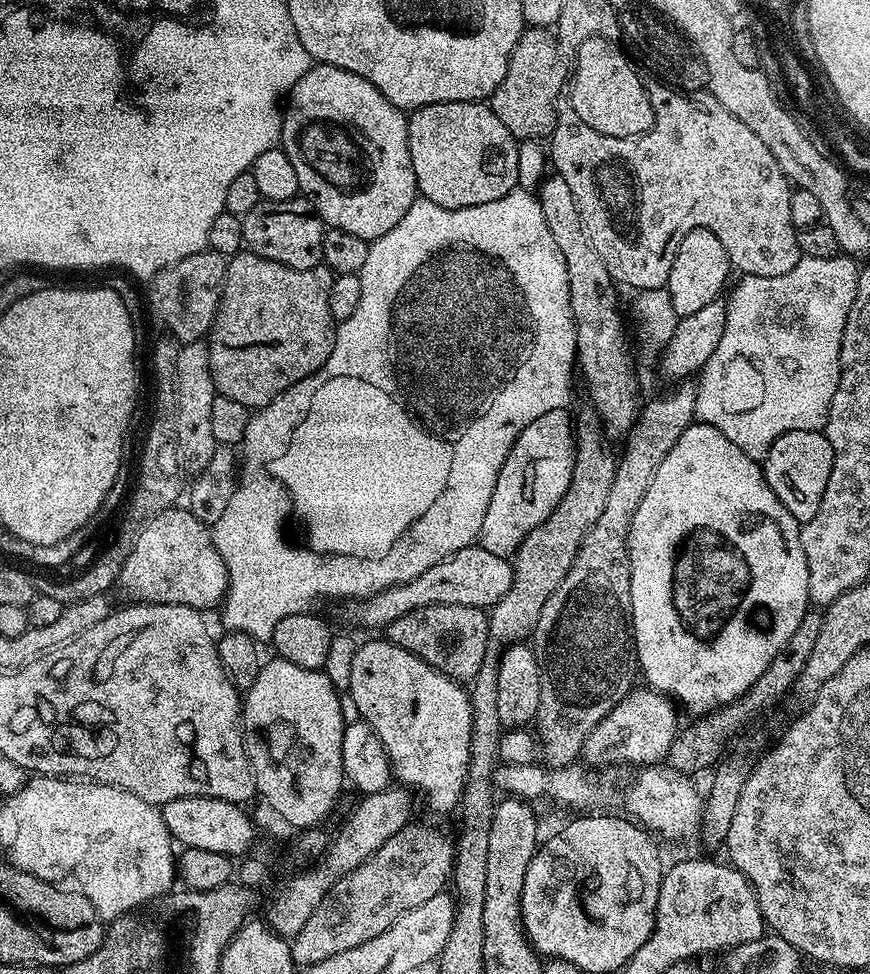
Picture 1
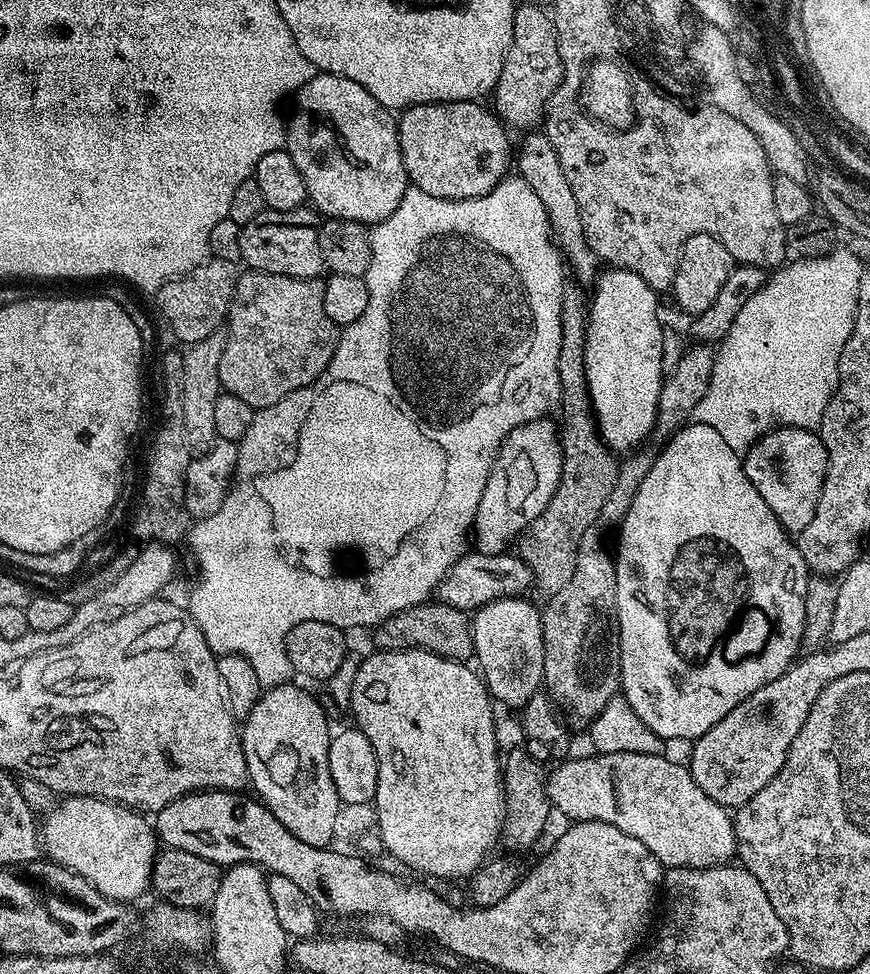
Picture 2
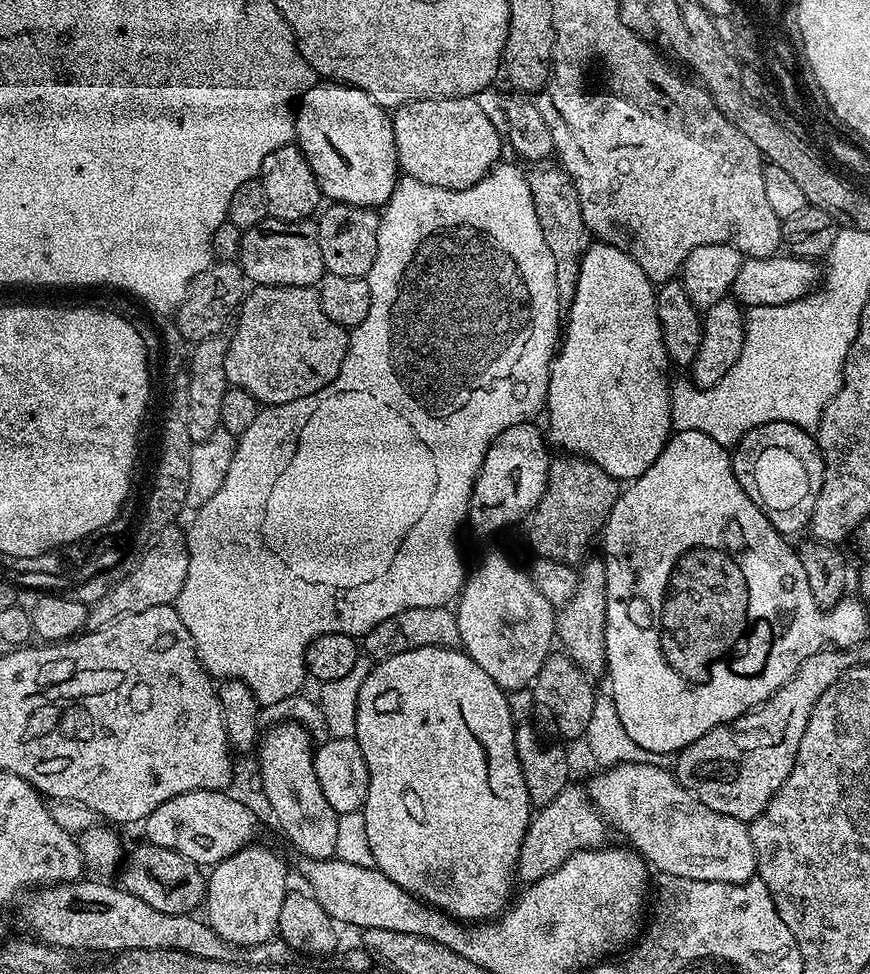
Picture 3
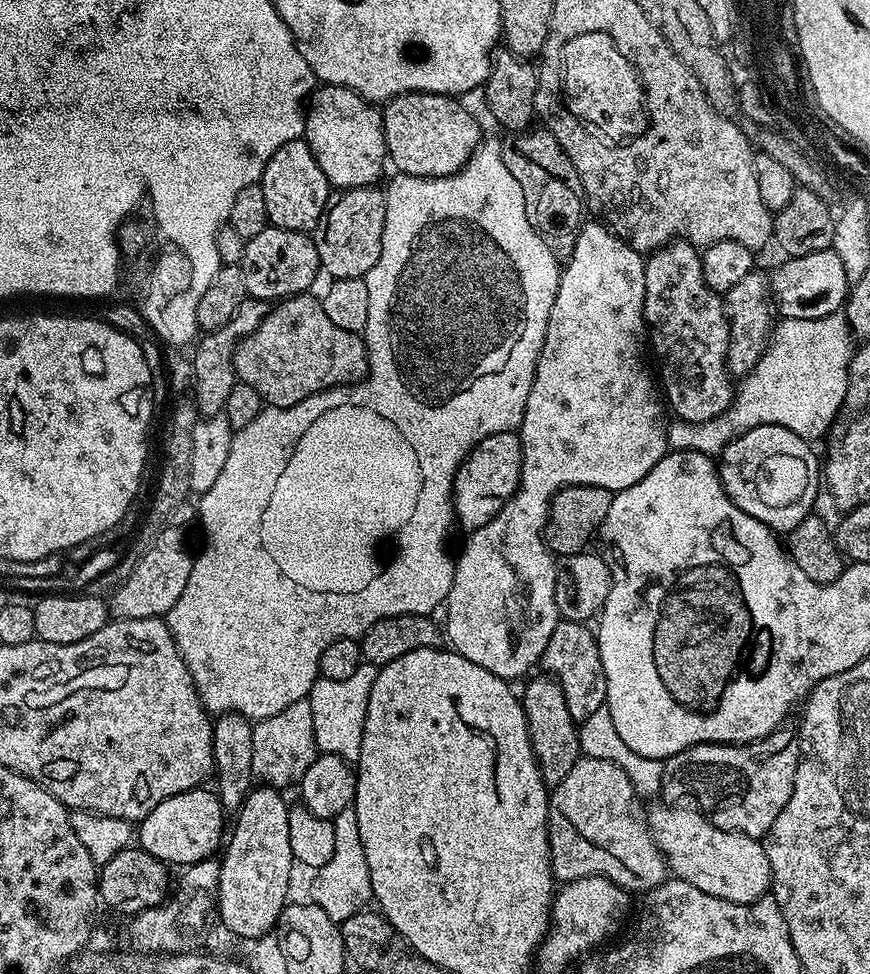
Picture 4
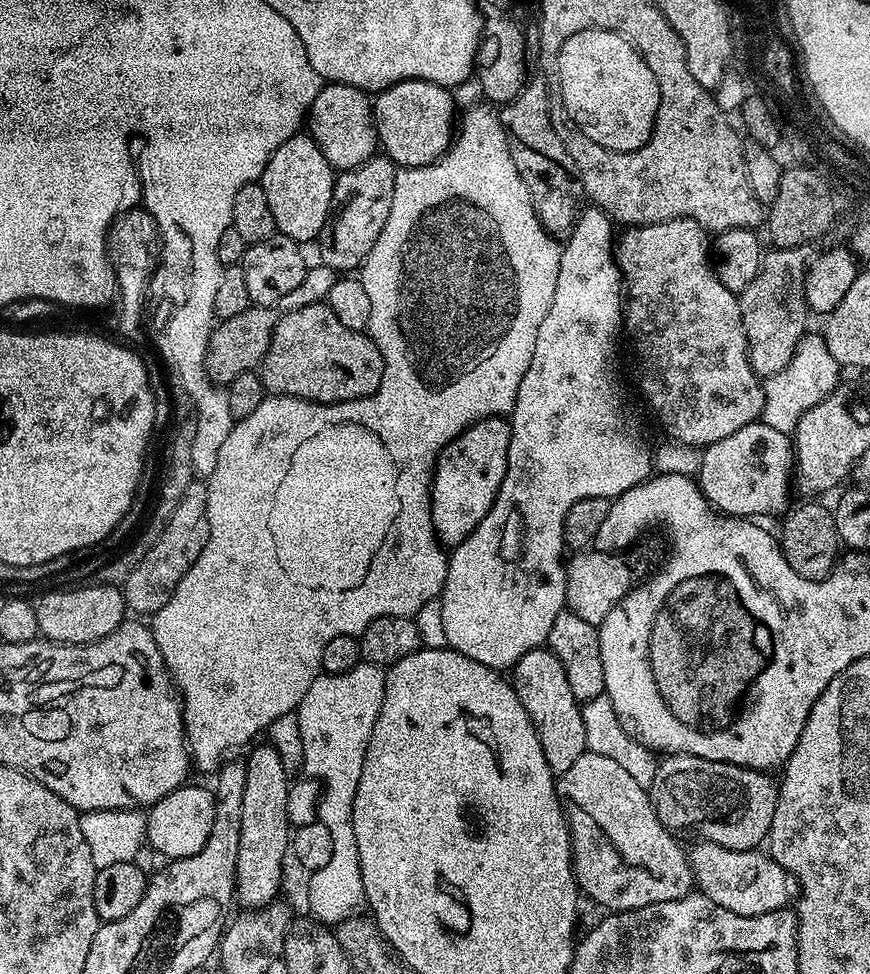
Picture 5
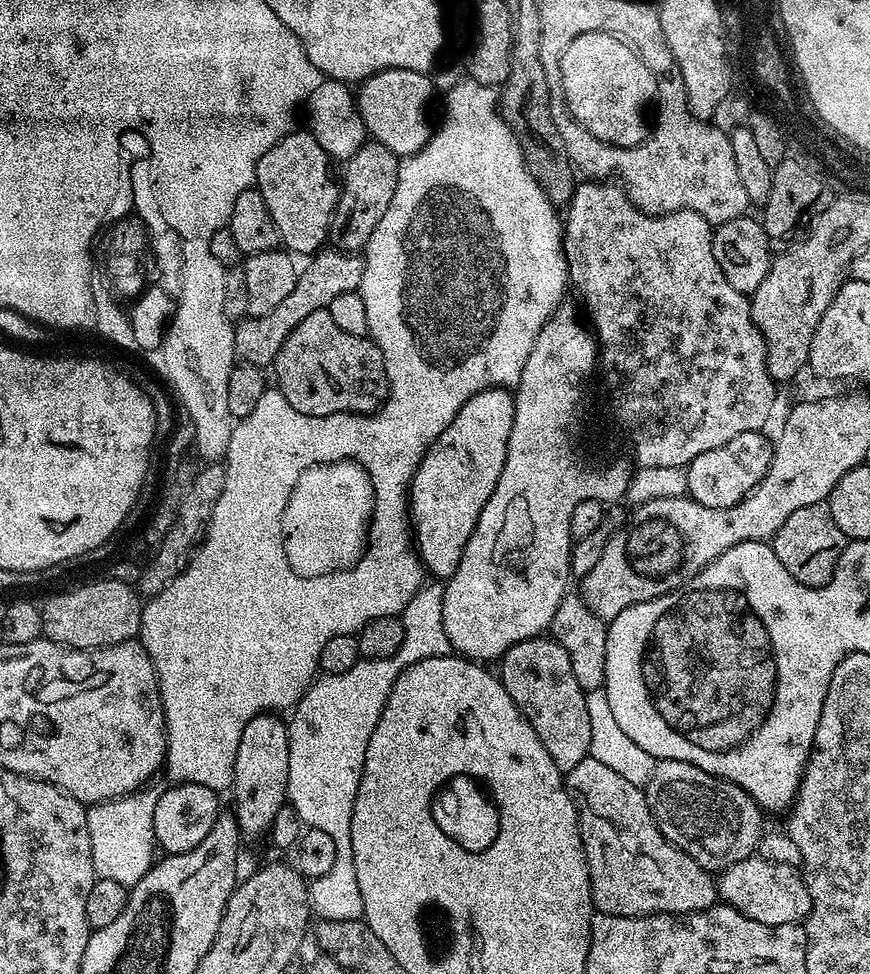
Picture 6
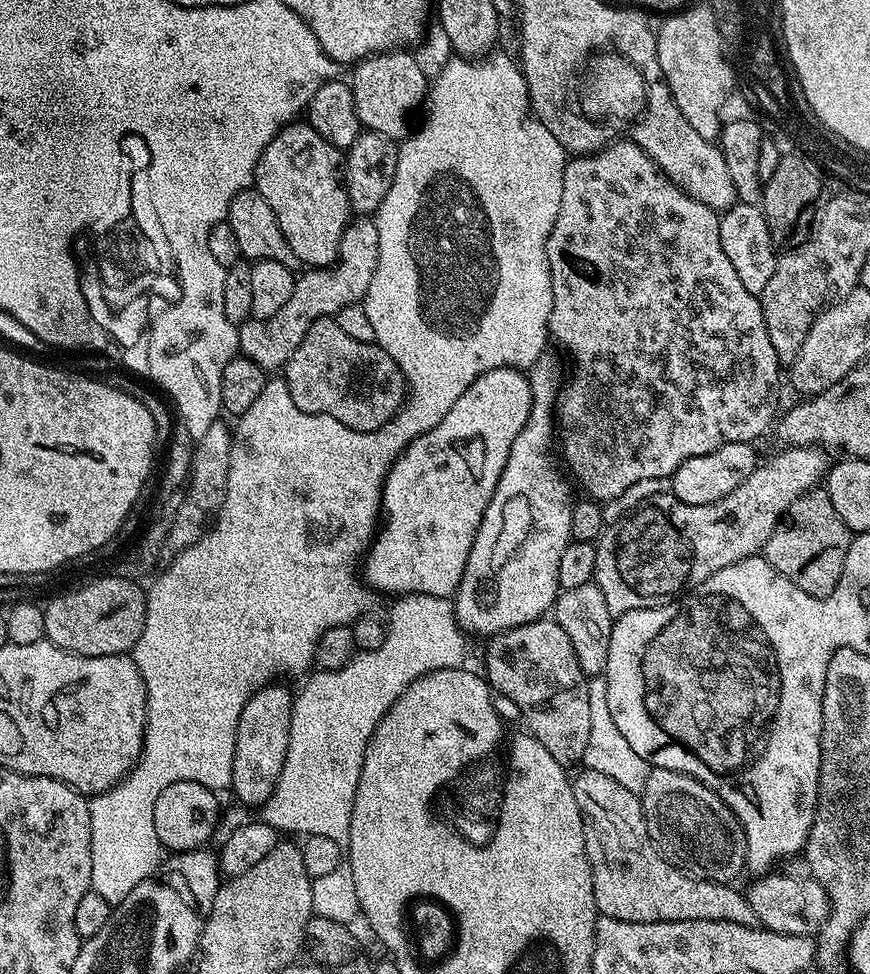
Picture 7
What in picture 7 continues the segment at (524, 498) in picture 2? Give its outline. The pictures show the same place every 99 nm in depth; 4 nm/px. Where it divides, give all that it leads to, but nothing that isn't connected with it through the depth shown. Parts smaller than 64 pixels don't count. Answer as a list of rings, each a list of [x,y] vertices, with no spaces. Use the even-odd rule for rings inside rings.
[[[495,368],[466,386],[466,394],[450,406],[446,418],[442,418],[434,430],[426,430],[426,434],[405,446],[384,479],[384,493],[380,499],[382,523],[362,560],[362,580],[369,589],[455,597],[478,526],[482,526],[482,514],[486,514],[498,478],[502,478],[510,446],[514,446],[514,438],[518,438],[522,426],[526,426],[530,418],[531,405],[527,375],[519,368]]]

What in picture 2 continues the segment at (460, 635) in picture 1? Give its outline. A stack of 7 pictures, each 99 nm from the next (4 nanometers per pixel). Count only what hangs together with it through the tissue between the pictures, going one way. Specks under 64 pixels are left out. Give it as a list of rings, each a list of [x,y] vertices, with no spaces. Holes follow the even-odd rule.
[[[425,602],[402,610],[381,624],[377,624],[371,633],[377,649],[385,652],[401,652],[407,648],[417,648],[423,652],[433,652],[445,656],[447,660],[468,662],[473,659],[472,622],[469,613],[449,604]]]

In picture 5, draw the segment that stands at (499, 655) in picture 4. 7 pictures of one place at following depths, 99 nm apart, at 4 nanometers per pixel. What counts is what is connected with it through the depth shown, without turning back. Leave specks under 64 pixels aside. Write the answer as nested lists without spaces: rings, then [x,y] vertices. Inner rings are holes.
[[[588,206],[576,217],[576,224],[563,241],[560,250],[560,269],[558,270],[558,286],[554,286],[554,302],[550,302],[550,310],[546,310],[546,318],[542,318],[542,326],[538,326],[538,339],[534,341],[534,358],[530,358],[530,366],[526,366],[526,374],[522,374],[522,386],[518,386],[518,398],[510,413],[512,433],[510,434],[510,450],[506,474],[502,478],[502,486],[482,522],[462,543],[451,549],[448,558],[446,582],[438,597],[442,606],[442,623],[446,629],[446,642],[454,652],[460,652],[466,658],[474,658],[474,662],[482,662],[482,666],[497,670],[511,669],[513,664],[522,658],[522,654],[530,654],[530,650],[543,648],[548,643],[550,626],[554,626],[554,618],[565,611],[566,601],[566,545],[564,543],[564,519],[570,514],[570,506],[574,502],[582,502],[582,498],[615,498],[635,484],[649,479],[654,472],[654,452],[644,441],[640,433],[640,424],[632,417],[628,409],[628,400],[624,397],[624,388],[620,385],[620,376],[616,373],[616,335],[622,332],[622,277],[620,266],[616,262],[614,251],[614,221],[601,208]]]

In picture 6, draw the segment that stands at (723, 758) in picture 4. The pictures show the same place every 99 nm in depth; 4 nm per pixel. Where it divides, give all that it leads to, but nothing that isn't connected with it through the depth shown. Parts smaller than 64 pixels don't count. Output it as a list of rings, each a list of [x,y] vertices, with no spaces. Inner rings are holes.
[[[658,760],[654,766],[654,774],[650,774],[647,784],[643,785],[644,797],[648,799],[650,806],[650,814],[654,818],[654,822],[658,826],[658,830],[671,842],[678,850],[682,850],[690,858],[694,858],[694,862],[698,862],[698,866],[702,866],[707,872],[719,874],[724,869],[729,868],[734,862],[742,862],[747,856],[753,855],[757,851],[756,848],[760,844],[760,835],[764,832],[765,813],[759,804],[754,802],[754,798],[746,790],[742,790],[734,782],[722,779],[721,776],[715,776],[712,772],[702,770],[698,766],[694,766],[690,762],[678,762],[677,760]]]

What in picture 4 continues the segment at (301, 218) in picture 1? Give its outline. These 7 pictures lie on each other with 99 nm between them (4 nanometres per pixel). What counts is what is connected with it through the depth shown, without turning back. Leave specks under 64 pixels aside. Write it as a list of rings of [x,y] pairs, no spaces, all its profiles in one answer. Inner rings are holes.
[[[271,226],[246,241],[239,266],[245,293],[253,300],[265,302],[279,302],[307,293],[316,275],[322,272],[316,241],[309,233]]]

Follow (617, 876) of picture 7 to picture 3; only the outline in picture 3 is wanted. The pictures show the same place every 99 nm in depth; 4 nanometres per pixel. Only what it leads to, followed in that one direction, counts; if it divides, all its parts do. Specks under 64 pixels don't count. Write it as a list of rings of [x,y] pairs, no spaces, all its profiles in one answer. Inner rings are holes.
[[[569,783],[567,788],[546,807],[539,809],[528,824],[522,850],[516,859],[515,879],[527,886],[540,880],[546,874],[558,870],[566,858],[583,848],[599,848],[605,843],[606,821],[588,796],[587,787]]]

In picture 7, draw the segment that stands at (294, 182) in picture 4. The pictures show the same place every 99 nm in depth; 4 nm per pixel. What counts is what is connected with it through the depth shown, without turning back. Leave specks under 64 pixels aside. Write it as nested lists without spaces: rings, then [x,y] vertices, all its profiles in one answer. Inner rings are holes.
[[[293,122],[288,124],[269,142],[266,150],[262,150],[262,158],[258,158],[254,187],[256,191],[262,194],[262,198],[266,198],[266,202],[270,202],[270,210],[274,210],[274,218],[278,218],[278,226],[282,226],[282,234],[286,234],[286,242],[290,242],[290,250],[294,250],[294,254],[300,260],[301,265],[307,266],[308,268],[331,268],[335,265],[336,253],[340,250],[340,239],[345,228],[350,223],[348,186],[344,183],[345,159],[345,153],[341,149],[336,148],[330,142],[326,142],[326,138],[322,138],[322,134],[318,134],[318,130],[314,130],[311,124],[307,122]]]

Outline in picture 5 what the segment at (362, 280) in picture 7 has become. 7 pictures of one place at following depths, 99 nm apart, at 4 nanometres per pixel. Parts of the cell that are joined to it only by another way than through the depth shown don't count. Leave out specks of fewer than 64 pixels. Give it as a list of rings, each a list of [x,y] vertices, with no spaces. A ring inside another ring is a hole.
[[[323,266],[309,267],[306,278],[298,282],[298,290],[290,290],[286,298],[282,298],[270,308],[249,306],[242,314],[234,314],[234,318],[220,320],[212,329],[212,338],[206,362],[208,363],[208,376],[217,386],[227,386],[238,374],[255,369],[268,352],[272,341],[272,331],[283,313],[290,310],[298,310],[302,306],[310,306],[327,301],[330,294],[330,286],[338,279],[337,273]]]

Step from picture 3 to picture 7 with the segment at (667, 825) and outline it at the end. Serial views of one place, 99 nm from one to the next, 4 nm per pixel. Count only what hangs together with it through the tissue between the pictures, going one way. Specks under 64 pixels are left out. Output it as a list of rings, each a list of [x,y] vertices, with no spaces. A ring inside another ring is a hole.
[[[765,874],[753,879],[752,885],[746,888],[750,906],[754,910],[759,923],[769,932],[781,932],[791,936],[815,937],[820,927],[830,914],[830,905],[826,890],[811,878],[803,880],[800,876],[776,876]]]

